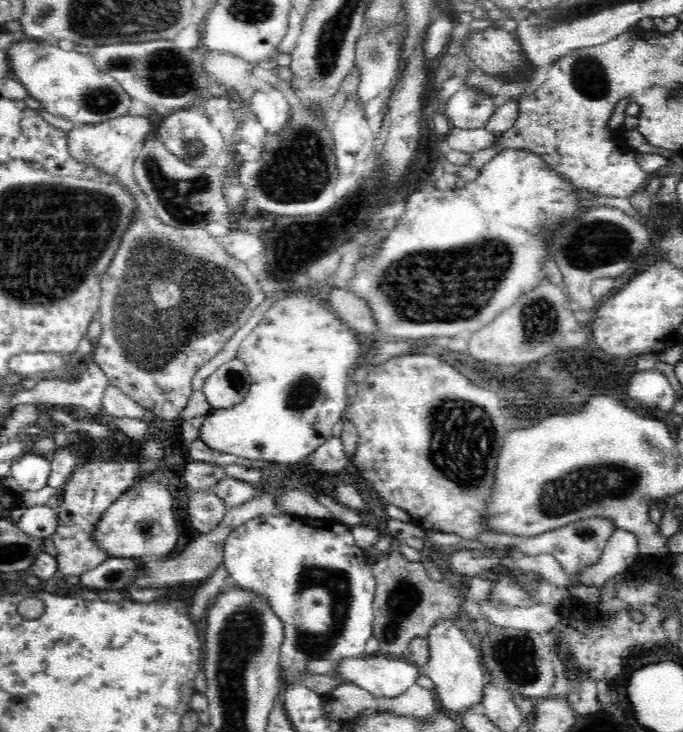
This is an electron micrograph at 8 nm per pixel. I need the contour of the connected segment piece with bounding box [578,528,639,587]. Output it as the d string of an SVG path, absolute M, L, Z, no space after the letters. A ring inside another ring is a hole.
M616 528L608 540L600 560L580 572L581 584L586 586L604 586L609 579L624 574L638 558L638 541L636 535L621 528Z

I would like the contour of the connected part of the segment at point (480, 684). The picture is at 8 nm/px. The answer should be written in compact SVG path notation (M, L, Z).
M453 620L436 621L436 626L426 636L429 642L429 661L424 669L434 683L438 705L445 713L461 714L482 702L484 696L485 670L480 666L479 651L472 646L464 632L454 625Z

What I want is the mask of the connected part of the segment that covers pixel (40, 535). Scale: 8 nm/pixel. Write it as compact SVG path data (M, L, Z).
M43 504L27 507L18 522L14 522L27 535L39 540L52 539L57 529L57 512Z

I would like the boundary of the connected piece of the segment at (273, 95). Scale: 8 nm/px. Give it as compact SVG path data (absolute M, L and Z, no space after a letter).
M280 90L257 91L251 100L251 110L268 135L280 135L291 120L290 99Z

